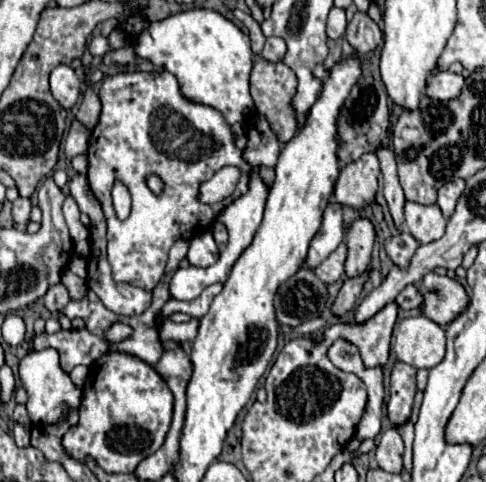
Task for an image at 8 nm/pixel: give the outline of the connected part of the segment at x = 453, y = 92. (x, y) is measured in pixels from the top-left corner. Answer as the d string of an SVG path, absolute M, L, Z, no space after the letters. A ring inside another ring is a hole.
M442 70L438 74L434 74L426 86L426 94L432 100L440 100L440 102L448 102L460 96L464 88L464 76L462 74L454 74L448 70Z

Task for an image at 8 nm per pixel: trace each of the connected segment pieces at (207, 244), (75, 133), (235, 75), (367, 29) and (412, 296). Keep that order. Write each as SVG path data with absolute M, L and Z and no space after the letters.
M204 232L202 236L196 236L194 240L190 240L190 250L188 250L188 262L192 266L212 266L218 258L218 246L212 238L210 232Z
M74 120L64 139L65 156L72 160L78 155L86 154L88 152L88 138L90 138L90 130L80 120Z
M192 8L160 22L150 22L150 26L134 38L132 48L140 58L172 72L188 100L220 110L228 124L242 122L250 112L254 112L254 102L248 90L252 70L250 38L220 12Z
M356 12L352 22L348 24L346 38L354 46L354 50L360 52L360 56L368 56L376 46L380 46L382 32L366 12Z
M410 284L408 288L404 288L404 292L400 292L396 302L402 310L414 310L414 308L422 306L422 294L414 284Z

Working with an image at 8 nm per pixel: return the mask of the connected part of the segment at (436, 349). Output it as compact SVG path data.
M426 316L404 318L394 328L394 352L400 362L430 370L444 358L444 330Z

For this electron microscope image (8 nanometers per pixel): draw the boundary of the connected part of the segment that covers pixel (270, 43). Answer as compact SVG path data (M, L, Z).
M272 36L272 38L266 40L266 46L264 46L264 50L262 50L262 56L264 56L266 60L278 62L278 60L284 58L284 54L286 54L286 42L284 42L282 38Z

